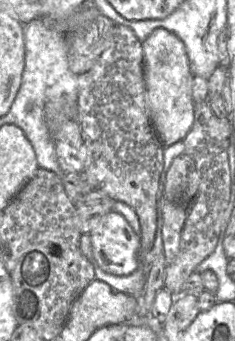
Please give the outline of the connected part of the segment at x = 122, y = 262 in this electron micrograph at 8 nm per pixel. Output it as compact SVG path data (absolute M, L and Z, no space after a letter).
M112 211L103 216L89 235L94 259L104 272L116 276L128 276L139 268L141 237L134 232L121 214Z

